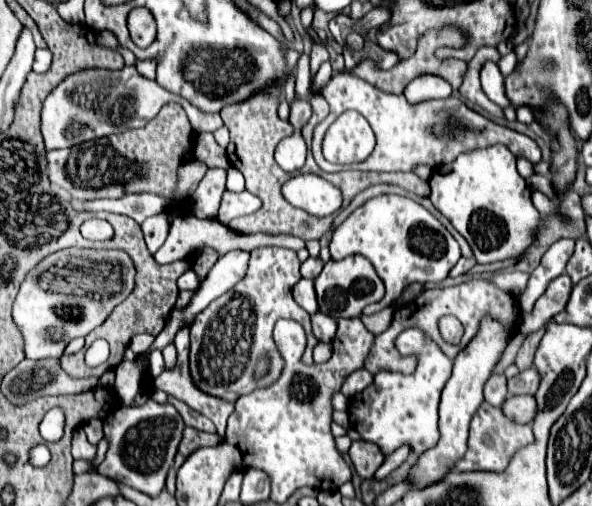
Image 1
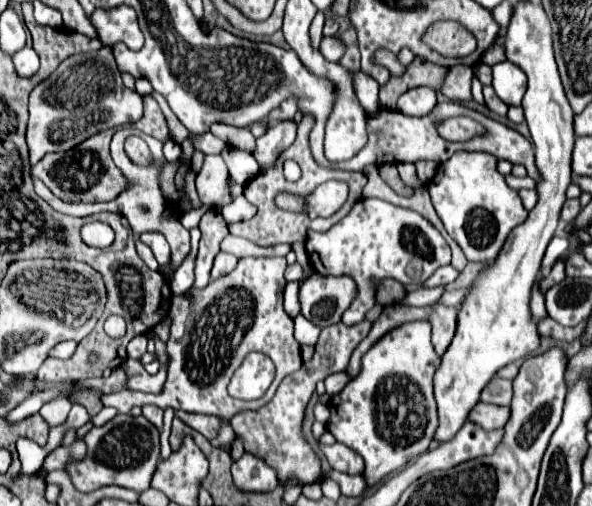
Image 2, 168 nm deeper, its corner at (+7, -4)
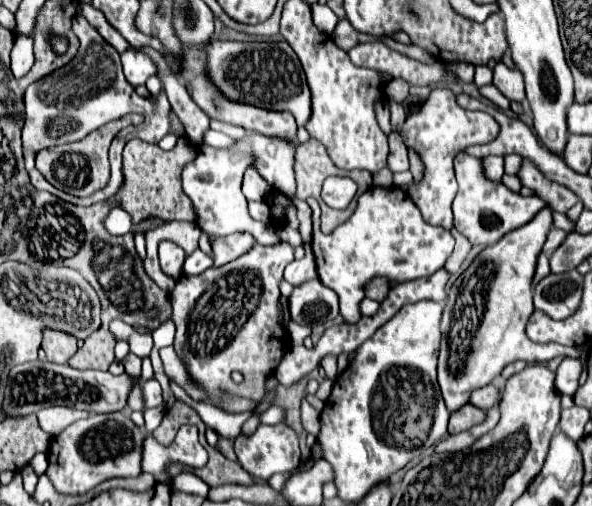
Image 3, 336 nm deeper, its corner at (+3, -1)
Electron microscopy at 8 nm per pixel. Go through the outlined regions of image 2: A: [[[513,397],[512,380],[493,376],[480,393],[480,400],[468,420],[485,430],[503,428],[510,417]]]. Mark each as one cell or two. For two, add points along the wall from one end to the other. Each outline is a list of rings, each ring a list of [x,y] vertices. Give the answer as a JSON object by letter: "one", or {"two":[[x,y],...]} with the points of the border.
{"A":{"two":[[480,399],[482,402],[509,406]]}}

